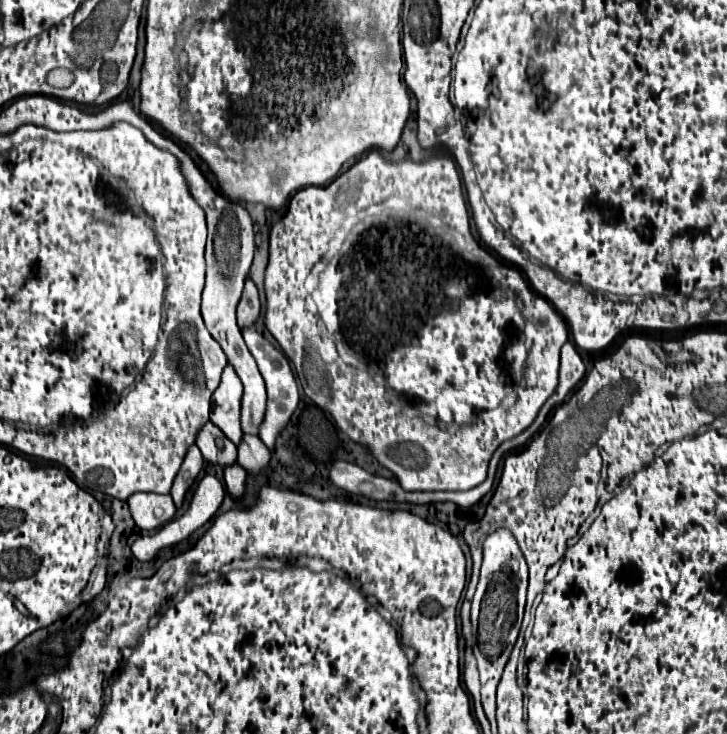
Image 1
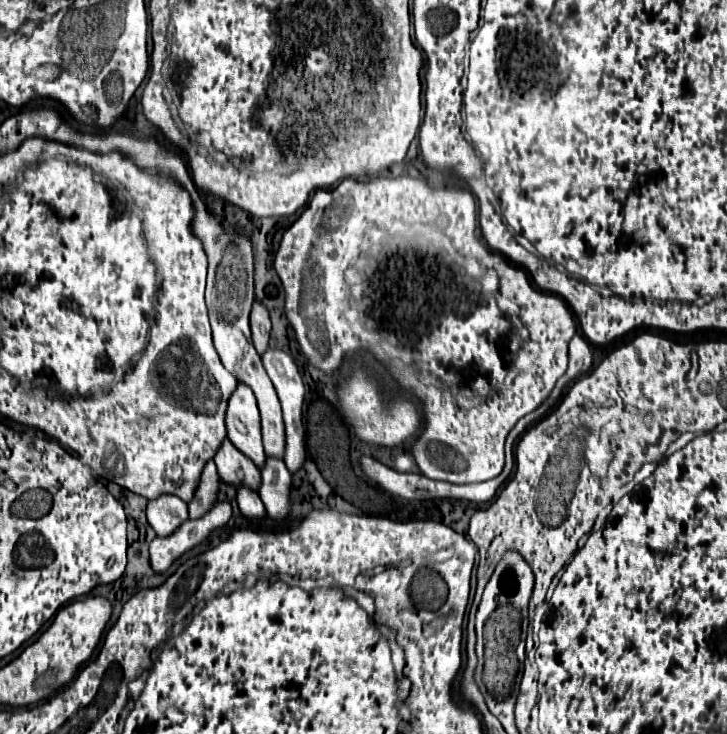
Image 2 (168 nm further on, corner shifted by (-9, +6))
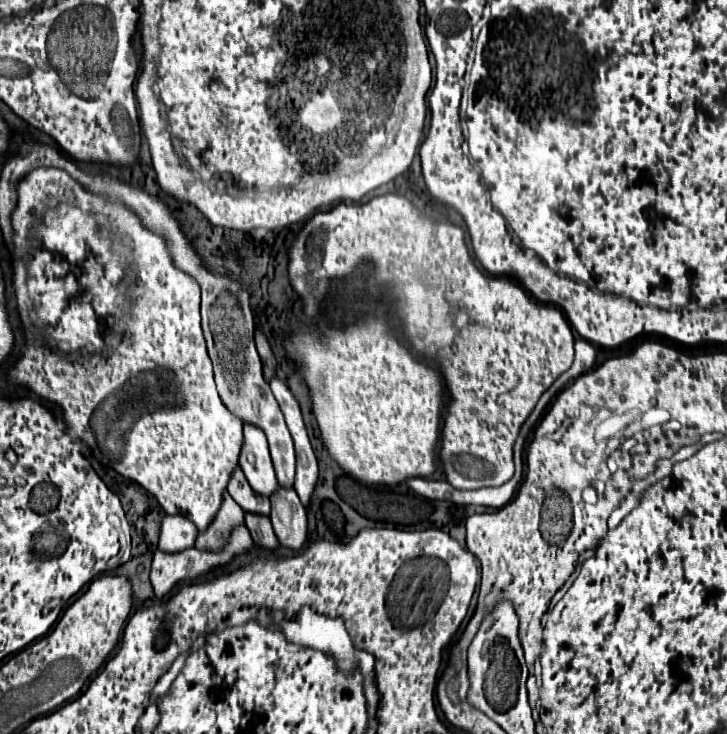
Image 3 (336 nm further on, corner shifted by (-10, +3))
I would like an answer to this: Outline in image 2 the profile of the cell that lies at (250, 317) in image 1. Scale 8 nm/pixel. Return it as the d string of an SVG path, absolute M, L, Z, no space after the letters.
M253 303L251 311L251 333L253 333L253 345L259 355L263 355L269 347L269 331L271 331L271 321L269 313L261 303Z

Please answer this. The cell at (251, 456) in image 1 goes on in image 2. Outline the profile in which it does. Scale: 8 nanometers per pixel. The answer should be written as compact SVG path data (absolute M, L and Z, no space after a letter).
M267 459L261 471L261 489L259 497L267 509L267 515L273 521L285 521L291 511L289 493L291 493L291 473L285 463L279 459Z

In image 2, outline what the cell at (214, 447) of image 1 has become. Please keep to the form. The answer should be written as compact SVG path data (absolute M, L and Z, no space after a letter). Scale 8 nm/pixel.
M225 441L225 445L221 445L221 451L215 455L215 465L227 485L247 487L255 493L259 491L261 473L249 463L249 459L245 459L245 455L241 455L241 451L237 451L237 447L233 447L233 443Z

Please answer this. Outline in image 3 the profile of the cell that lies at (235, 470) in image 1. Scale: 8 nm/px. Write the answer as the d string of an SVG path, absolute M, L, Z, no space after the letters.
M246 514L244 516L244 524L252 534L252 540L256 544L260 544L262 548L276 548L278 540L274 536L272 524L268 516L258 516L258 514Z

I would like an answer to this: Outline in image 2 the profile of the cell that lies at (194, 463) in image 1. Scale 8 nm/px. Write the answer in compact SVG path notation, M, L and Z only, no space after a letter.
M213 461L205 465L205 471L201 475L201 483L197 487L197 495L193 497L193 503L189 503L189 517L199 519L217 503L219 495L219 475Z

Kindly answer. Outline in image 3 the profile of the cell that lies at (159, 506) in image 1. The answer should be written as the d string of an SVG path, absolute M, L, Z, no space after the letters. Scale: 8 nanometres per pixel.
M166 514L160 522L160 542L158 548L164 552L180 552L194 546L196 526L188 518Z

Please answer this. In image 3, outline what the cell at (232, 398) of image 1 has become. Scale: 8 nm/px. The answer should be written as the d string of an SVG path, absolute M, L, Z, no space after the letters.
M244 424L244 444L240 450L240 468L246 474L250 486L264 496L270 496L278 488L278 480L272 468L268 442L262 430L254 424Z

